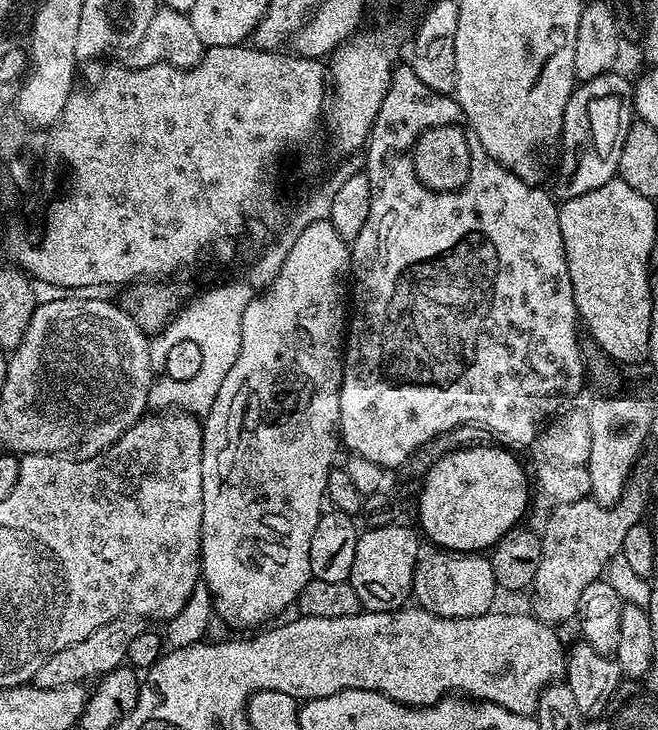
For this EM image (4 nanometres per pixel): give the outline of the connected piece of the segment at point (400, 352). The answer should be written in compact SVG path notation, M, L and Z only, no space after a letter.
M408 62L397 63L392 70L388 93L386 98L382 98L378 118L374 118L363 156L362 168L370 182L370 214L366 214L366 226L362 226L362 234L358 234L358 238L350 244L350 319L346 324L346 347L342 353L344 377L340 387L338 429L343 447L345 444L351 455L366 458L379 468L396 470L407 462L418 446L461 426L489 428L497 432L505 440L501 441L508 446L535 445L541 429L568 404L566 402L571 396L579 394L584 384L584 356L580 353L580 340L576 337L578 317L570 270L566 266L557 201L549 193L548 197L543 187L527 184L494 162L494 158L482 150L478 134L474 134L466 114L462 114L455 99L451 95L430 90L430 86L425 86L418 79L418 74L414 74Z

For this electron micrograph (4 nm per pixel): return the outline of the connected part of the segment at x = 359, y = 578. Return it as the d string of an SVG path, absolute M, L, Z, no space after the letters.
M395 522L381 528L365 527L357 535L354 546L354 566L350 566L347 583L351 584L354 594L358 596L361 609L366 612L398 612L413 599L412 583L416 565L421 559L421 537L411 532L402 522Z

